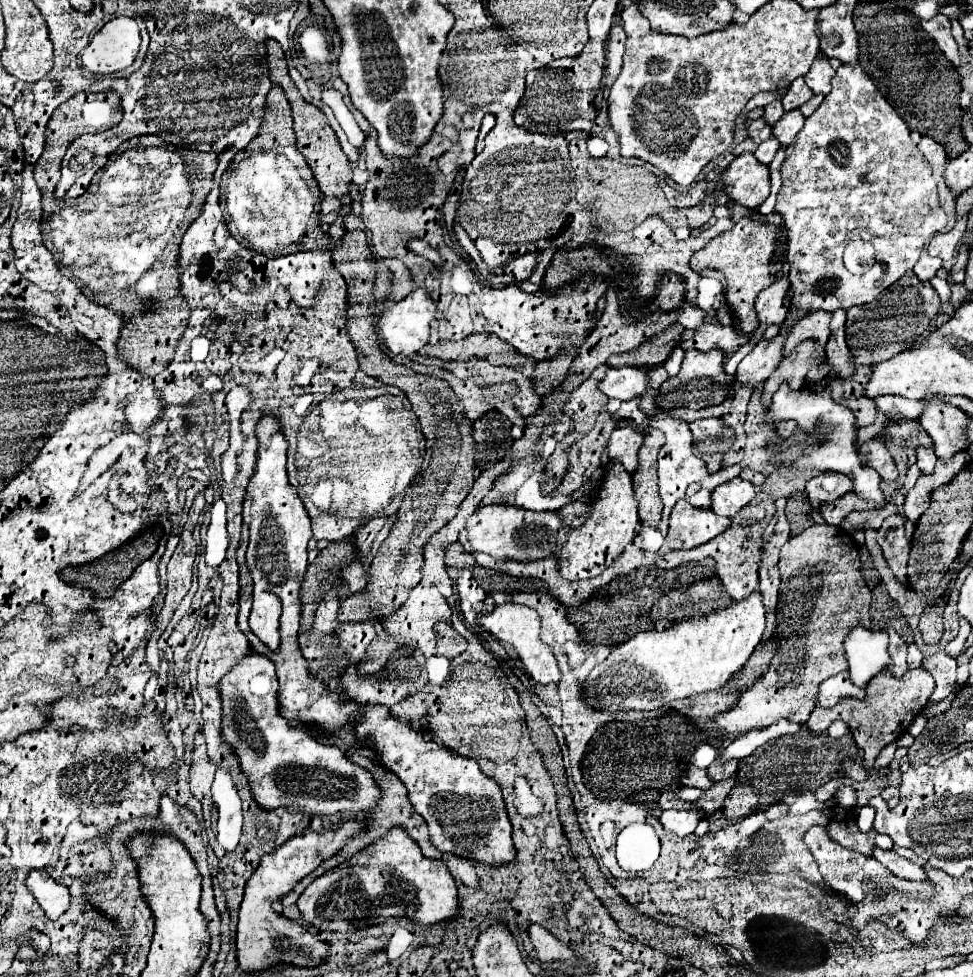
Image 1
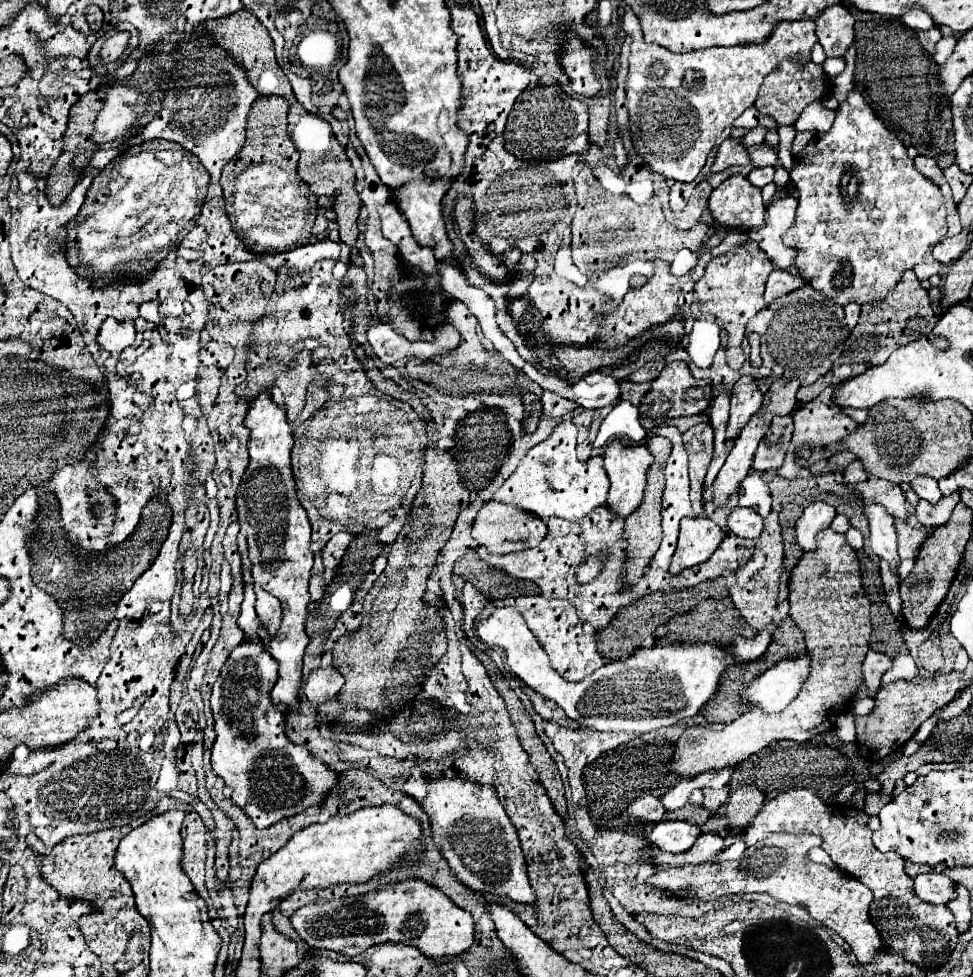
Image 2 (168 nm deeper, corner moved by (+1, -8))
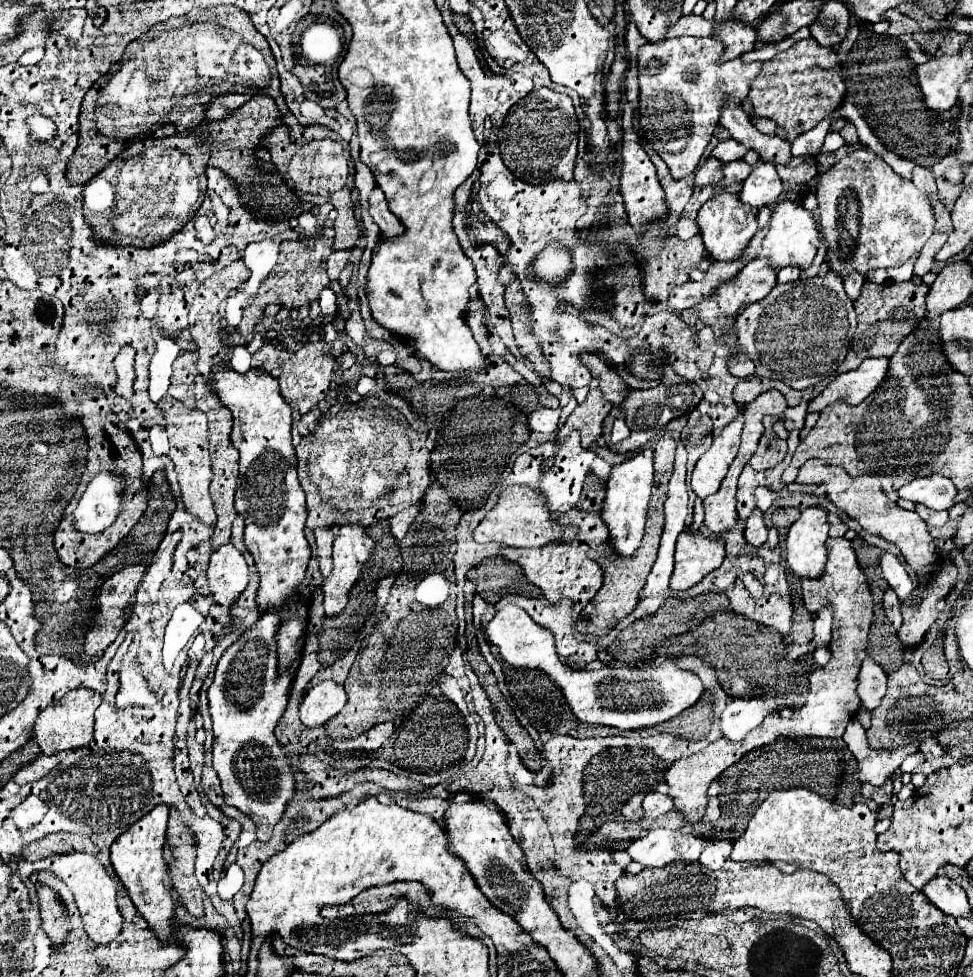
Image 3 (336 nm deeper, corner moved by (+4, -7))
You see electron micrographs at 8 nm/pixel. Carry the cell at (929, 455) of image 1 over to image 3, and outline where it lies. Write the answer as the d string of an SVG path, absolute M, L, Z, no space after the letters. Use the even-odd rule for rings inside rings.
M929 476L929 478L911 480L903 488L899 488L897 494L905 500L923 504L931 510L949 510L955 506L957 488L953 486L953 482L949 478Z

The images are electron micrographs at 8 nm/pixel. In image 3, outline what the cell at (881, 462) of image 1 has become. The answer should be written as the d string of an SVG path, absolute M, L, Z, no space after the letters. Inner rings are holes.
M813 458L801 466L795 482L799 482L799 484L825 484L827 486L827 490L825 490L827 498L837 508L841 508L849 518L857 520L859 526L863 530L867 530L869 534L875 534L875 536L885 538L887 542L893 542L899 548L899 552L903 554L903 560L907 562L907 566L911 568L911 572L915 576L931 576L937 570L939 550L933 544L933 538L927 530L927 524L915 512L903 510L897 504L889 504L889 498L881 490L881 482L875 476L853 478L845 472L845 468L827 466L819 458Z

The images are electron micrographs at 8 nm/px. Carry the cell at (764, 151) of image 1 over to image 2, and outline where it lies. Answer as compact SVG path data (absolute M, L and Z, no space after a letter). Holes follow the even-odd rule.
M754 167L754 169L750 171L750 175L748 175L750 183L756 185L756 187L760 187L760 189L762 189L766 183L770 183L772 177L774 177L774 167Z

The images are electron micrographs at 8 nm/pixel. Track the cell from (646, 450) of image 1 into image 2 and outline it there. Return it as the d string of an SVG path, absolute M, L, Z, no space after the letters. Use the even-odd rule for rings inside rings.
M652 437L646 443L648 451L654 457L652 467L648 469L648 483L646 483L646 491L644 491L644 499L640 503L640 507L628 515L626 525L624 525L624 537L628 539L628 563L626 563L626 581L628 585L634 585L636 579L644 573L644 569L648 567L650 559L654 557L654 553L660 547L660 539L662 539L662 527L660 527L660 501L662 501L662 491L664 491L664 463L670 455L670 441L666 437Z

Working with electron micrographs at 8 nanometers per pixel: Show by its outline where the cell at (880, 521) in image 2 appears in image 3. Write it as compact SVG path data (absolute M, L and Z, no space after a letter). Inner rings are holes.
M881 552L881 570L883 570L887 584L895 590L899 600L905 602L915 590L915 584L911 580L911 576L907 574L905 564L891 552Z

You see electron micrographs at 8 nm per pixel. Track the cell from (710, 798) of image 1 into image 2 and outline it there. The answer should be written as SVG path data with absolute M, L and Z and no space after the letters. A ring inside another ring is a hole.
M684 805L682 809L668 812L666 820L690 821L694 825L704 825L712 817L712 811L704 811L702 805Z

